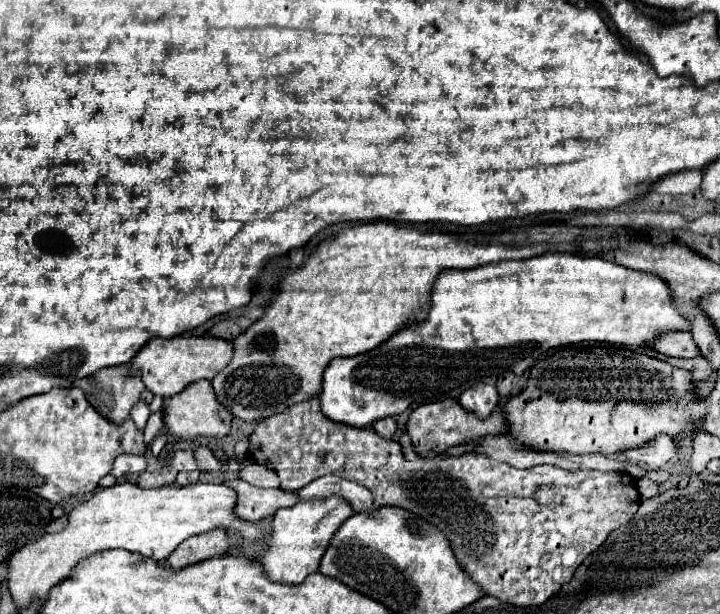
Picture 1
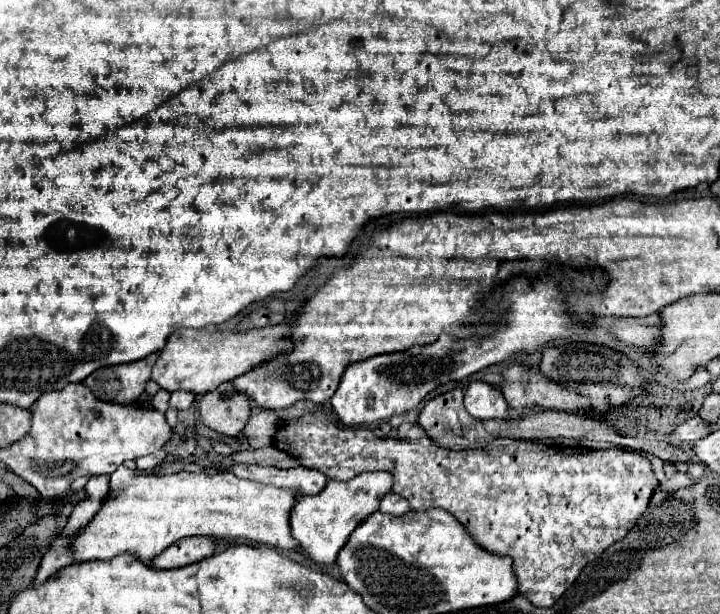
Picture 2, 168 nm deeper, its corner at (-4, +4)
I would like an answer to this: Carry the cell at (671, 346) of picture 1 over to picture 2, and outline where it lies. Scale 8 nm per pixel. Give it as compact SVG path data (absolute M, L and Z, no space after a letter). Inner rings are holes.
M653 313L639 319L633 319L633 317L617 319L617 323L611 327L611 333L627 345L635 345L651 351L661 343L661 337L659 337L663 333L661 315Z

